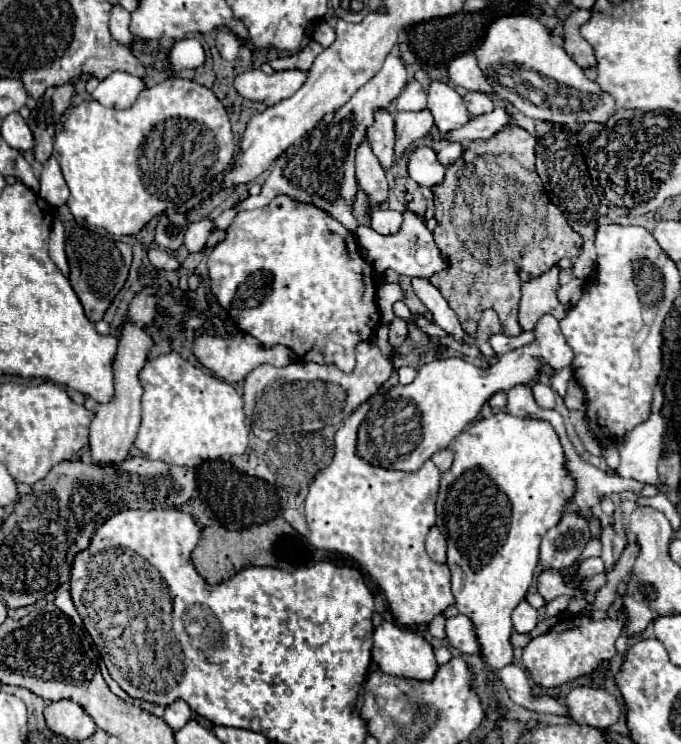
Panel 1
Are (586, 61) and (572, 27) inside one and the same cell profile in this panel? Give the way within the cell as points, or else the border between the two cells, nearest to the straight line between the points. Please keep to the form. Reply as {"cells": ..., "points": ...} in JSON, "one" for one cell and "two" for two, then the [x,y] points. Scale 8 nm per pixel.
{"cells":"one","points":[[577,45]]}

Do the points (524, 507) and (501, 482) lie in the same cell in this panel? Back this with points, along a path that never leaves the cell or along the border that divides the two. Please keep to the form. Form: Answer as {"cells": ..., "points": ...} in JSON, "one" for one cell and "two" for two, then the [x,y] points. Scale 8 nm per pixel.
{"cells":"one","points":[[523,495]]}

